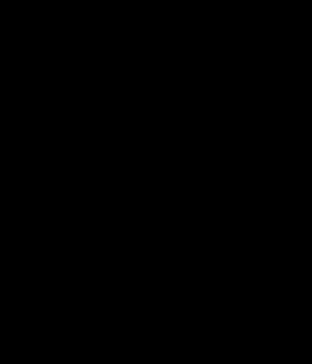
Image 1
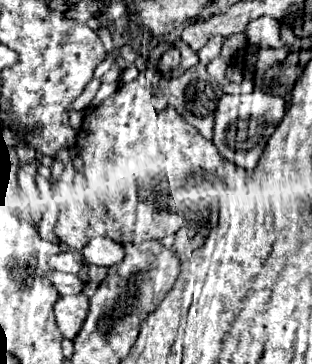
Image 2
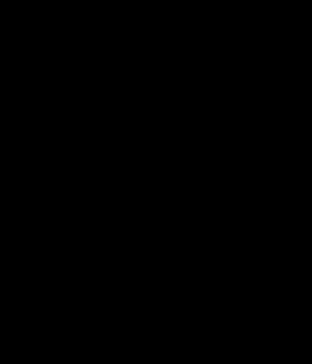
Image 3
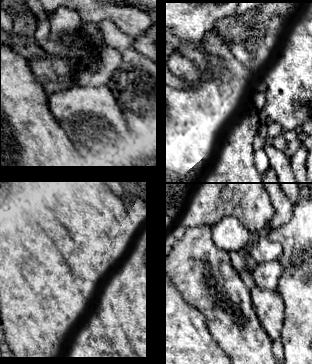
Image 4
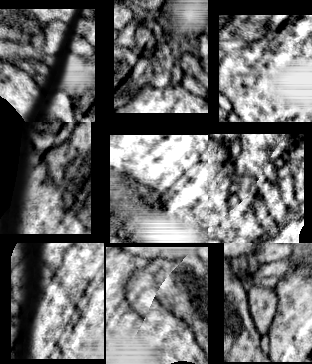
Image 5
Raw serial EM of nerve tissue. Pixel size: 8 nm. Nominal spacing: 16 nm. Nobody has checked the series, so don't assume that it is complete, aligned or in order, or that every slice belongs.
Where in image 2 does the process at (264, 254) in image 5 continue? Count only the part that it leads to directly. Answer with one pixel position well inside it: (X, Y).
(68, 262)

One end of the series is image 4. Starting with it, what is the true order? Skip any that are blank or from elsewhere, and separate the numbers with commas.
4, 2, 5

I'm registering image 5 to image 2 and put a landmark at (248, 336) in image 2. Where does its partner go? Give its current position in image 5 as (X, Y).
(65, 323)

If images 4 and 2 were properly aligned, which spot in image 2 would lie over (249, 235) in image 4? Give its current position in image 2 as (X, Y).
(83, 252)

